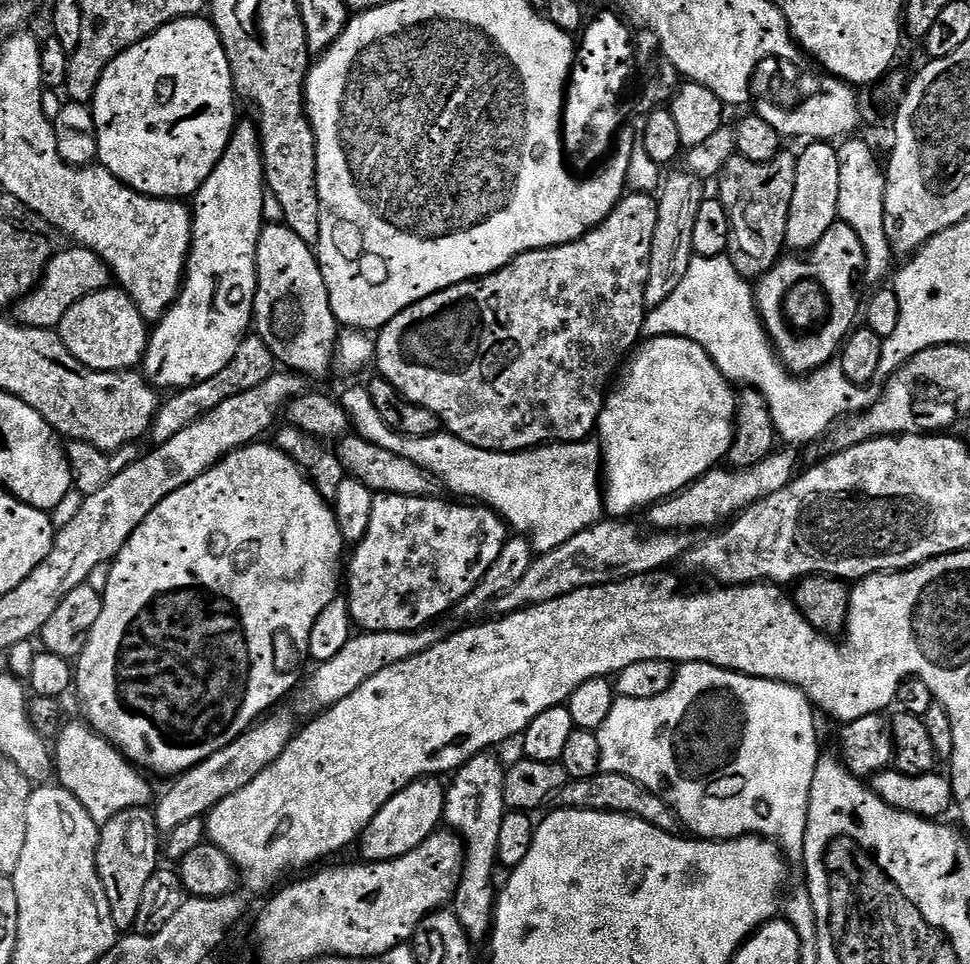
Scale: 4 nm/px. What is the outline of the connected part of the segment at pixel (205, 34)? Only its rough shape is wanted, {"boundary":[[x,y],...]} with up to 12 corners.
{"boundary":[[182,16],[106,66],[99,163],[195,197],[238,123],[216,25]]}

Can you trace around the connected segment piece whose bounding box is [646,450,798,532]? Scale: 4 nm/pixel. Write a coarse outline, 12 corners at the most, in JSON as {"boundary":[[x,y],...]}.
{"boundary":[[795,451],[724,466],[647,509],[657,532],[731,521],[796,479]]}

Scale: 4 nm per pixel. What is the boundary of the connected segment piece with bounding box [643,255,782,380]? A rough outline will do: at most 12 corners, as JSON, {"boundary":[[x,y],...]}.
{"boundary":[[693,255],[645,337],[698,342],[716,367],[782,364],[754,288],[727,255]]}

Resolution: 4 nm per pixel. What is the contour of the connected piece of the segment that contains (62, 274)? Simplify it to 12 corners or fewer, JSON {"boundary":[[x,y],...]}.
{"boundary":[[88,248],[53,255],[15,305],[25,328],[59,329],[70,306],[109,287]]}

